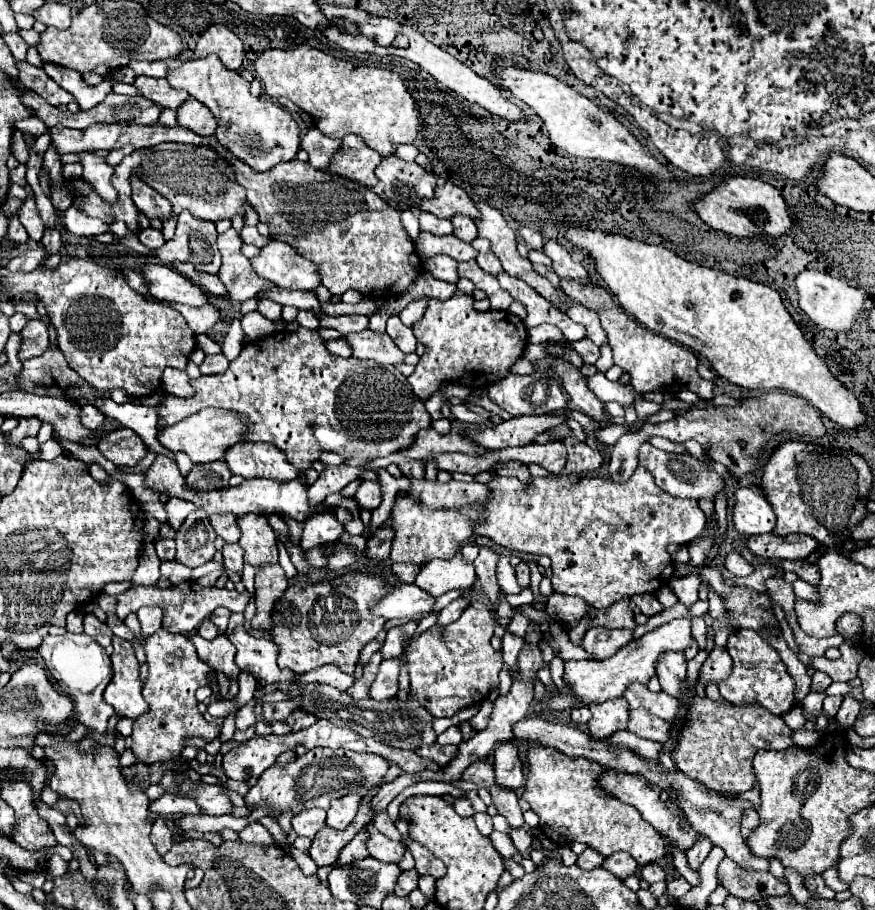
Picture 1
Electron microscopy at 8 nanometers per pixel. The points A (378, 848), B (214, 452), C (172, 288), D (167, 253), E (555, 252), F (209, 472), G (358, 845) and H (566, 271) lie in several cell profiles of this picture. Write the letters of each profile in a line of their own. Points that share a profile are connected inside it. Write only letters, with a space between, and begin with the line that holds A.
A
B
C
D
E H
F
G

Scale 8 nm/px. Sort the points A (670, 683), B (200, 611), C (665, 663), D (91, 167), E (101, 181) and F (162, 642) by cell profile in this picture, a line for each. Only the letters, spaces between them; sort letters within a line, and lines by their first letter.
A C
B
D E
F

